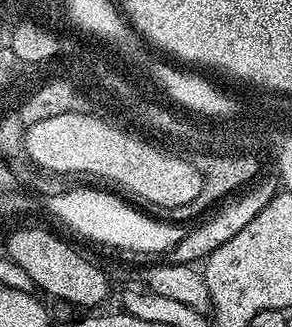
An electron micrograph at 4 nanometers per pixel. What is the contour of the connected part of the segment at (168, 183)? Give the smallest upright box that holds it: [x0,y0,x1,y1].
[24,113,194,209]

